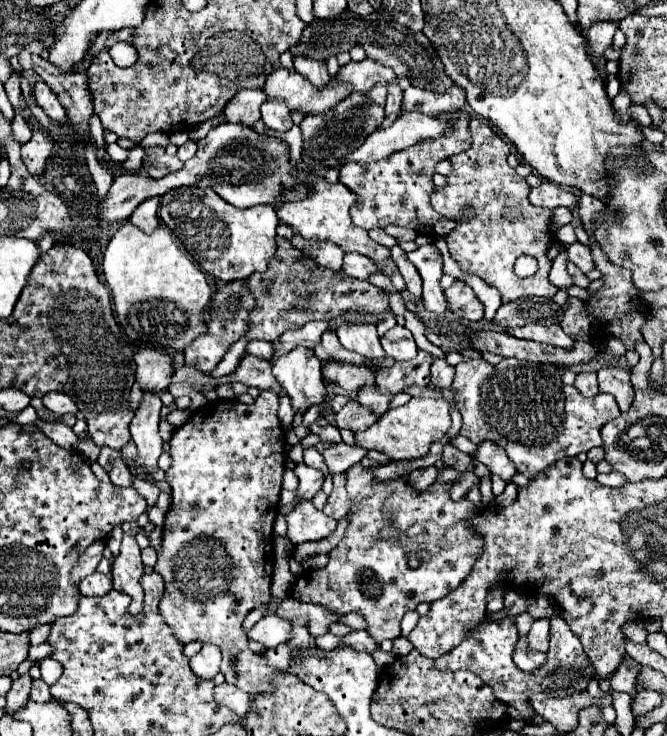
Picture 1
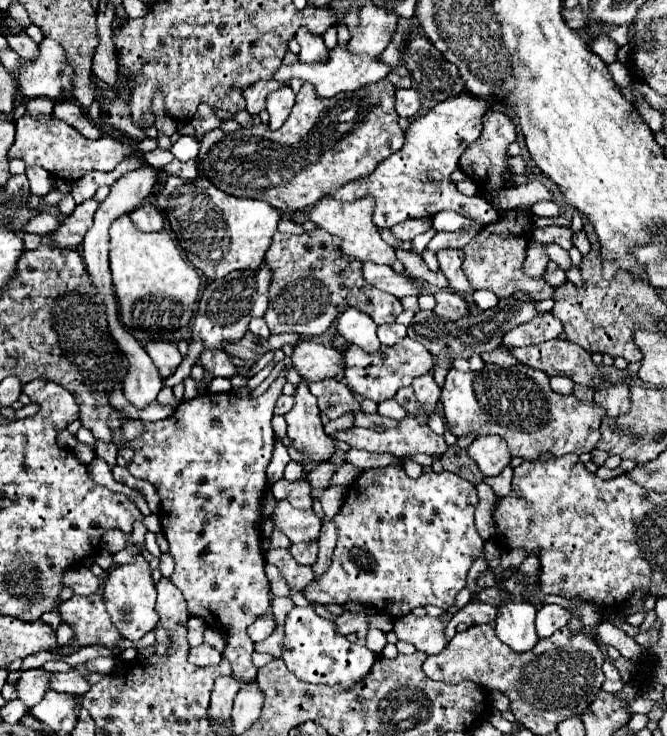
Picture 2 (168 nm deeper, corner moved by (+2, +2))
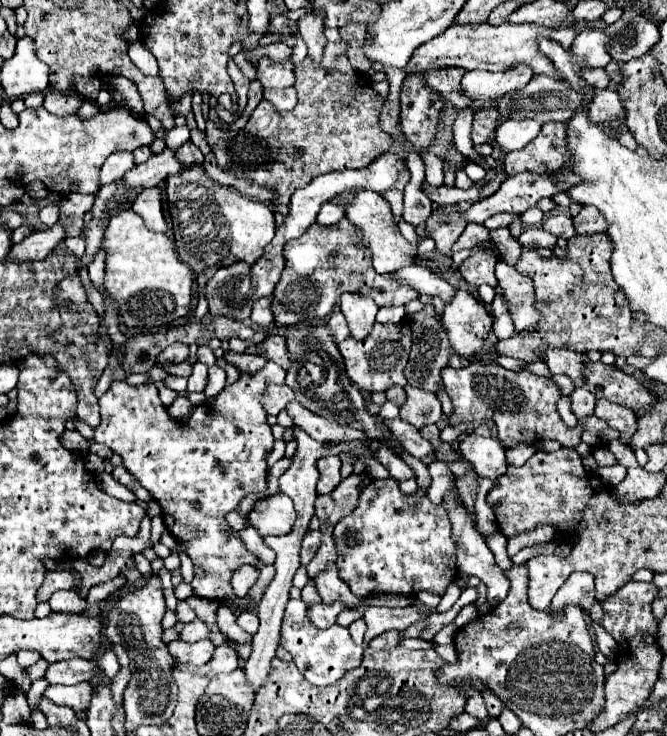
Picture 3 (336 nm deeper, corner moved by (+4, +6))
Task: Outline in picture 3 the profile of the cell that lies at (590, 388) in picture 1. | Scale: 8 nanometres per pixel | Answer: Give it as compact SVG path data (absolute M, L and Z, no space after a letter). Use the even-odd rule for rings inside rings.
M576 388L572 394L572 412L576 418L584 418L594 414L594 406L596 406L596 396L592 396L590 392L584 392L582 388Z

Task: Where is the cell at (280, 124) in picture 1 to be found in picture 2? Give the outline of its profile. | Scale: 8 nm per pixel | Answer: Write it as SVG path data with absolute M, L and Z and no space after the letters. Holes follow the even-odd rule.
M282 86L280 90L272 92L266 98L266 110L270 114L270 124L268 124L270 130L278 130L286 122L290 110L294 106L294 98L296 96L294 96L294 92L292 92L290 86Z

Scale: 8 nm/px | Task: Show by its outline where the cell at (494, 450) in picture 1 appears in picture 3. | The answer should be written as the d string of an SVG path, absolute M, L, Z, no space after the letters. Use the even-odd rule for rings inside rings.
M470 434L460 442L460 454L474 464L476 474L496 480L506 472L506 454L504 446L496 438L484 438L478 434Z

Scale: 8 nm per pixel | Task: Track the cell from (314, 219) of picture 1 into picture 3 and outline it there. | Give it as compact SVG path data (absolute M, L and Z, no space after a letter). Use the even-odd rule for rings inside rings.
M362 190L358 192L354 198L348 200L346 204L346 218L362 230L362 240L368 242L370 250L372 250L372 264L374 270L380 274L392 272L392 270L400 270L404 266L416 264L416 260L420 258L420 254L416 252L416 244L410 244L398 230L394 214L390 210L388 200L384 200L380 194L372 192L372 190Z

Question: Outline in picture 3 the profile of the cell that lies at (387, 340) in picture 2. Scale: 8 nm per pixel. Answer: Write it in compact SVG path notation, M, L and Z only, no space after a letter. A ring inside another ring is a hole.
M388 306L388 308L378 310L376 322L380 322L380 324L398 324L398 322L402 322L404 316L406 316L404 306L394 306L394 308Z

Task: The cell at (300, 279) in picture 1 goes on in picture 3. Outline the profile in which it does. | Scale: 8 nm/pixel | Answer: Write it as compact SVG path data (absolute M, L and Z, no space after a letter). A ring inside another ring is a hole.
M342 218L332 226L312 224L300 238L290 240L284 246L286 268L276 284L272 302L276 326L286 328L306 318L326 318L342 292L370 296L378 306L404 306L418 298L420 292L412 290L412 286L400 286L400 282L392 282L386 274L376 274L368 250L364 250L356 238L360 238L360 230L356 230L348 218Z

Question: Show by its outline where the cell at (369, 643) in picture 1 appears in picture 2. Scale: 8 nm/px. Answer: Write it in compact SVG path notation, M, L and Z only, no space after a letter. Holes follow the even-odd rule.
M370 628L370 634L366 636L366 648L372 650L374 654L380 654L384 646L386 646L386 634L382 630Z

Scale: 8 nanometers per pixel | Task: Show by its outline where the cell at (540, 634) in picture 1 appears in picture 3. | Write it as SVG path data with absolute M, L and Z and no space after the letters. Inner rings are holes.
M572 572L564 586L556 592L550 610L556 614L568 604L578 604L584 610L590 610L594 602L594 578L588 572Z

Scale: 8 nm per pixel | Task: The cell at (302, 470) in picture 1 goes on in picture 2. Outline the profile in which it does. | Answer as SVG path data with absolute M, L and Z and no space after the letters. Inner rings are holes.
M322 462L320 466L316 466L316 468L310 472L310 478L308 478L308 480L312 482L314 488L326 488L326 486L330 484L330 478L332 478L334 470L336 470L336 464L332 464L332 462Z

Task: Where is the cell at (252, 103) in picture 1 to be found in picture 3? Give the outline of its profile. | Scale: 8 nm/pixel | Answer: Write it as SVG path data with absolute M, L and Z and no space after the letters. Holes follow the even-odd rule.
M264 56L258 62L256 74L264 88L288 88L294 84L294 64L290 58L284 62L272 62Z

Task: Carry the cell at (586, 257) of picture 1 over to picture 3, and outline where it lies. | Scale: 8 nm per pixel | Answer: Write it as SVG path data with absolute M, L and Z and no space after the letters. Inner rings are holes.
M582 206L580 214L574 218L574 228L578 234L596 234L606 232L608 222L604 222L604 216L594 206Z

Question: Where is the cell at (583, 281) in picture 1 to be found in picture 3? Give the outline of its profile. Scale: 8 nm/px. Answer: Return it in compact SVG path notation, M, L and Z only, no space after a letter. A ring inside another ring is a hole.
M528 228L520 234L518 242L524 248L552 248L552 246L556 246L556 236L552 236L550 232L542 230L542 228Z

